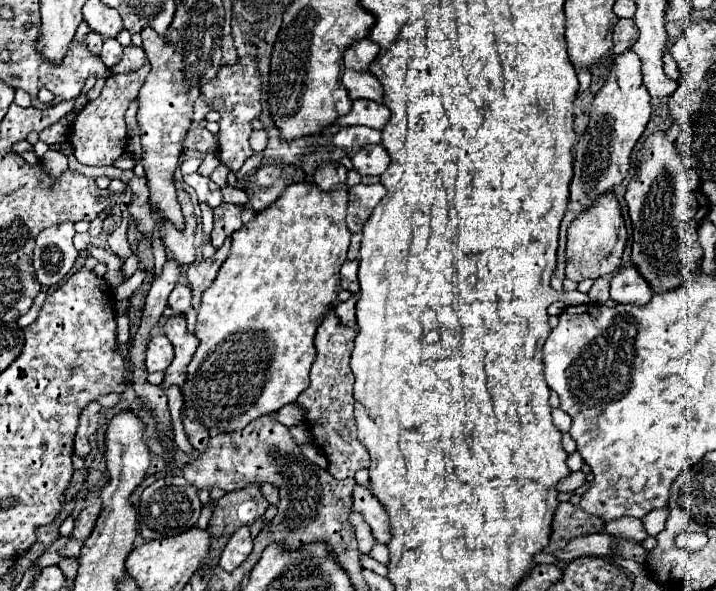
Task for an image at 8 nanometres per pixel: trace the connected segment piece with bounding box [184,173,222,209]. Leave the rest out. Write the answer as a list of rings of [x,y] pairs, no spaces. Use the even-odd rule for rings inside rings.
[[[192,173],[192,175],[186,175],[184,181],[198,193],[198,201],[206,203],[210,209],[216,209],[222,203],[222,191],[210,177]]]

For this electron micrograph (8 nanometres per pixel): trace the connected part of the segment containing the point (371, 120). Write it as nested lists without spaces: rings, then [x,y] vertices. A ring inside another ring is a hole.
[[[356,99],[352,105],[352,111],[338,121],[338,127],[366,125],[366,127],[382,129],[386,125],[388,117],[390,117],[390,111],[386,105],[370,101],[370,99]]]

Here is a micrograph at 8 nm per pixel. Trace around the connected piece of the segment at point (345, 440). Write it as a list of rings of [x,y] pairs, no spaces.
[[[330,307],[316,331],[316,361],[310,371],[310,387],[296,399],[298,405],[306,409],[306,421],[310,423],[316,445],[324,451],[328,459],[328,471],[336,479],[354,477],[362,467],[368,467],[368,451],[356,441],[356,421],[354,421],[354,373],[350,369],[350,353],[354,349],[356,331],[348,329],[336,317],[336,311]]]

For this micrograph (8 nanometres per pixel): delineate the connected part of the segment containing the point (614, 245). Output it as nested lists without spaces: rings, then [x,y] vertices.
[[[614,191],[602,193],[590,207],[586,207],[568,227],[568,245],[566,245],[566,277],[572,281],[598,279],[602,275],[614,273],[620,267],[620,259],[626,247],[626,225],[620,213],[620,203]]]

